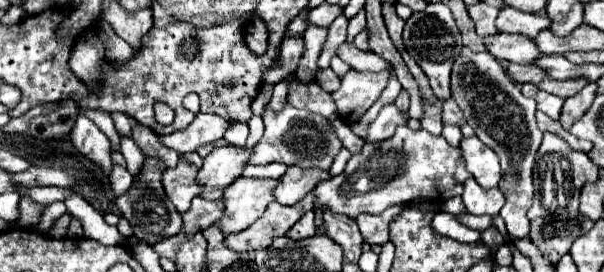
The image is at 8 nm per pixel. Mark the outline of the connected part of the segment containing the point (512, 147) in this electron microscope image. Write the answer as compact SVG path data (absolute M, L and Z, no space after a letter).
M467 47L461 49L453 63L451 95L461 107L467 123L475 129L475 135L501 159L503 179L499 181L499 189L505 195L507 203L499 215L503 217L509 235L525 237L529 233L527 211L533 201L535 153L543 139L543 133L535 123L533 99L523 97L519 85L507 77L505 69L491 53L473 53Z

